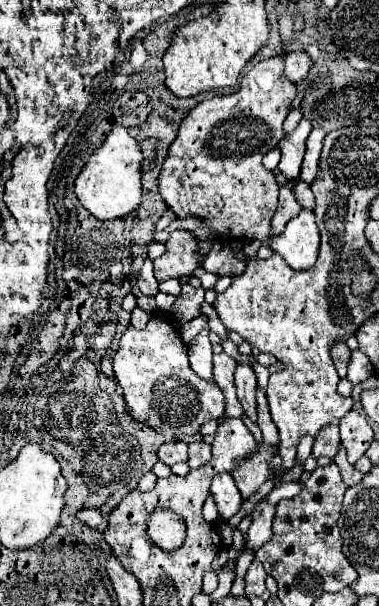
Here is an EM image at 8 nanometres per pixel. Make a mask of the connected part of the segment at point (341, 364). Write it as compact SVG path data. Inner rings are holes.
M336 343L334 349L330 349L330 355L332 355L332 359L334 359L334 365L336 365L338 375L344 379L344 377L346 377L346 369L348 369L352 351L350 351L344 343Z

